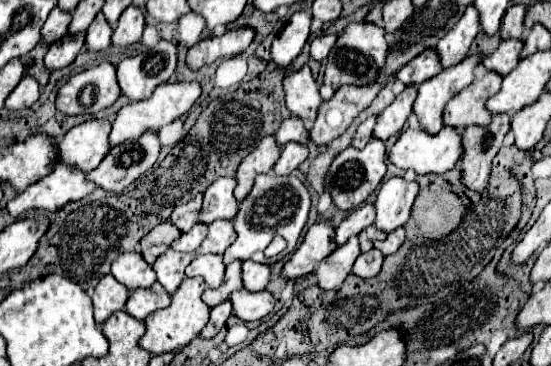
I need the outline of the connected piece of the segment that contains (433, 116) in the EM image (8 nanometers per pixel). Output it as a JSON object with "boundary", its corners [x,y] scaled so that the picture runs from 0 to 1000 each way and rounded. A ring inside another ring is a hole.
{"boundary":[[[853,148],[835,175],[802,191],[784,219],[773,219],[759,240],[759,268],[751,279],[751,311],[773,361],[799,361],[806,344],[802,311],[806,290],[860,219],[860,191],[875,169],[875,148]]]}

